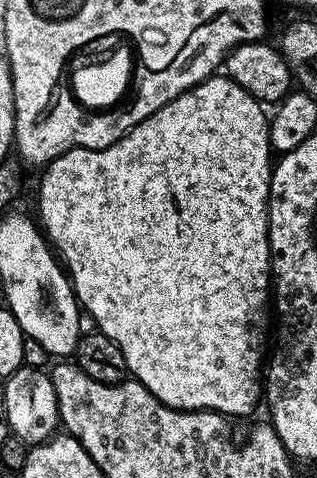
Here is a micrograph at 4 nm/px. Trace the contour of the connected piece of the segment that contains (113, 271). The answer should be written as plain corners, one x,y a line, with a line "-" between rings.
214,76
184,90
165,106
156,107
152,114
144,115
141,123
128,130
115,144
104,146
102,150
68,150
44,167
42,173
45,175
41,178
39,222
48,241
63,259
78,303
84,313
96,320
98,331
111,336
111,340
123,348
130,375
142,382
159,401
176,410
214,410
236,420
251,413
263,398
263,359
267,354
265,325
269,322
265,305
271,302
269,181
275,165
274,159
269,159
269,118
265,110
262,103
229,77

